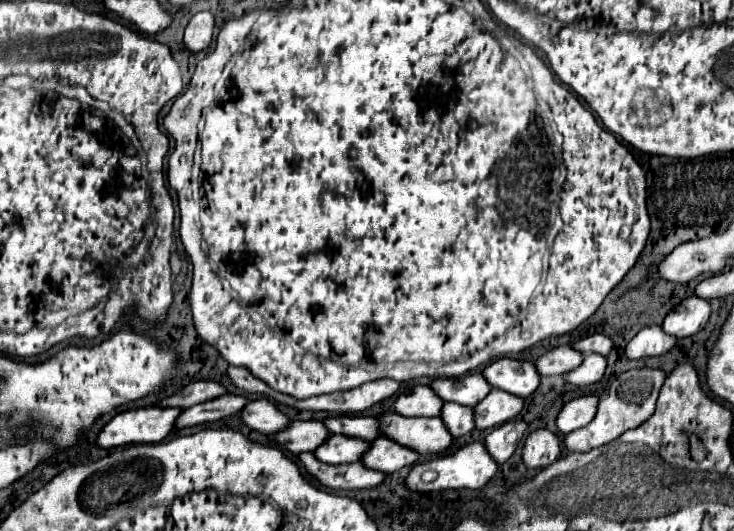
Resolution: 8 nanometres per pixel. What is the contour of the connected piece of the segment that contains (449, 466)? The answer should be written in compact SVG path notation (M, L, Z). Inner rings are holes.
M469 442L465 446L461 446L459 450L455 450L453 454L443 454L443 456L435 456L431 460L419 462L415 466L411 466L411 472L405 478L405 486L413 492L435 492L435 490L447 490L447 488L483 488L491 476L497 472L497 462L493 462L493 458L489 454L485 454L485 446L481 442ZM425 470L433 470L437 476L431 482L423 480L423 472Z

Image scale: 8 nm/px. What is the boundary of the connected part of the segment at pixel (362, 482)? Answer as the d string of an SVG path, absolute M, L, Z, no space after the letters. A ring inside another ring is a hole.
M303 452L299 454L301 464L305 466L305 470L317 478L323 486L331 488L331 490L361 490L361 488L375 488L377 484L383 482L385 474L381 472L373 472L369 468L365 468L361 462L353 462L353 464L323 464L319 460L315 460L315 456L311 452Z

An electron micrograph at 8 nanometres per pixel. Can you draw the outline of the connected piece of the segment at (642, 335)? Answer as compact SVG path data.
M647 326L643 328L629 344L625 346L625 358L639 360L645 356L663 356L675 346L677 338L665 334L661 326Z

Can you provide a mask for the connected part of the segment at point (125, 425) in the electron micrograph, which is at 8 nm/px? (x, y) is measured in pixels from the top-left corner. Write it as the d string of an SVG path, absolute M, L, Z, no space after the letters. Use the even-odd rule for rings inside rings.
M133 408L117 412L99 432L97 446L115 448L123 444L161 442L173 428L179 408Z

